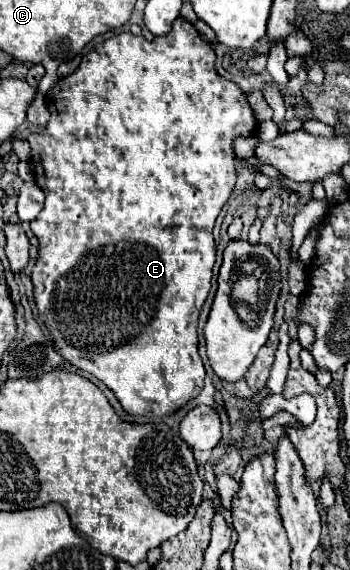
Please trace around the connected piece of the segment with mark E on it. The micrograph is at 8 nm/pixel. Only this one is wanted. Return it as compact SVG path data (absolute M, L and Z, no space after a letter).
M183 18L175 20L173 30L167 36L155 38L153 42L147 42L143 36L133 36L129 32L101 42L81 60L73 74L57 80L57 84L45 94L45 102L51 112L51 120L45 132L27 136L27 142L31 144L29 164L37 186L45 192L45 208L31 222L31 230L39 240L39 254L31 272L33 298L39 310L39 320L51 332L55 350L59 346L59 354L69 364L101 380L115 394L127 414L149 418L175 414L203 390L205 368L197 352L197 318L209 294L215 264L215 242L211 230L217 214L229 200L229 194L235 186L233 140L237 136L253 134L257 126L253 110L245 92L215 72L215 52L211 50L211 44L201 40L195 26Z

